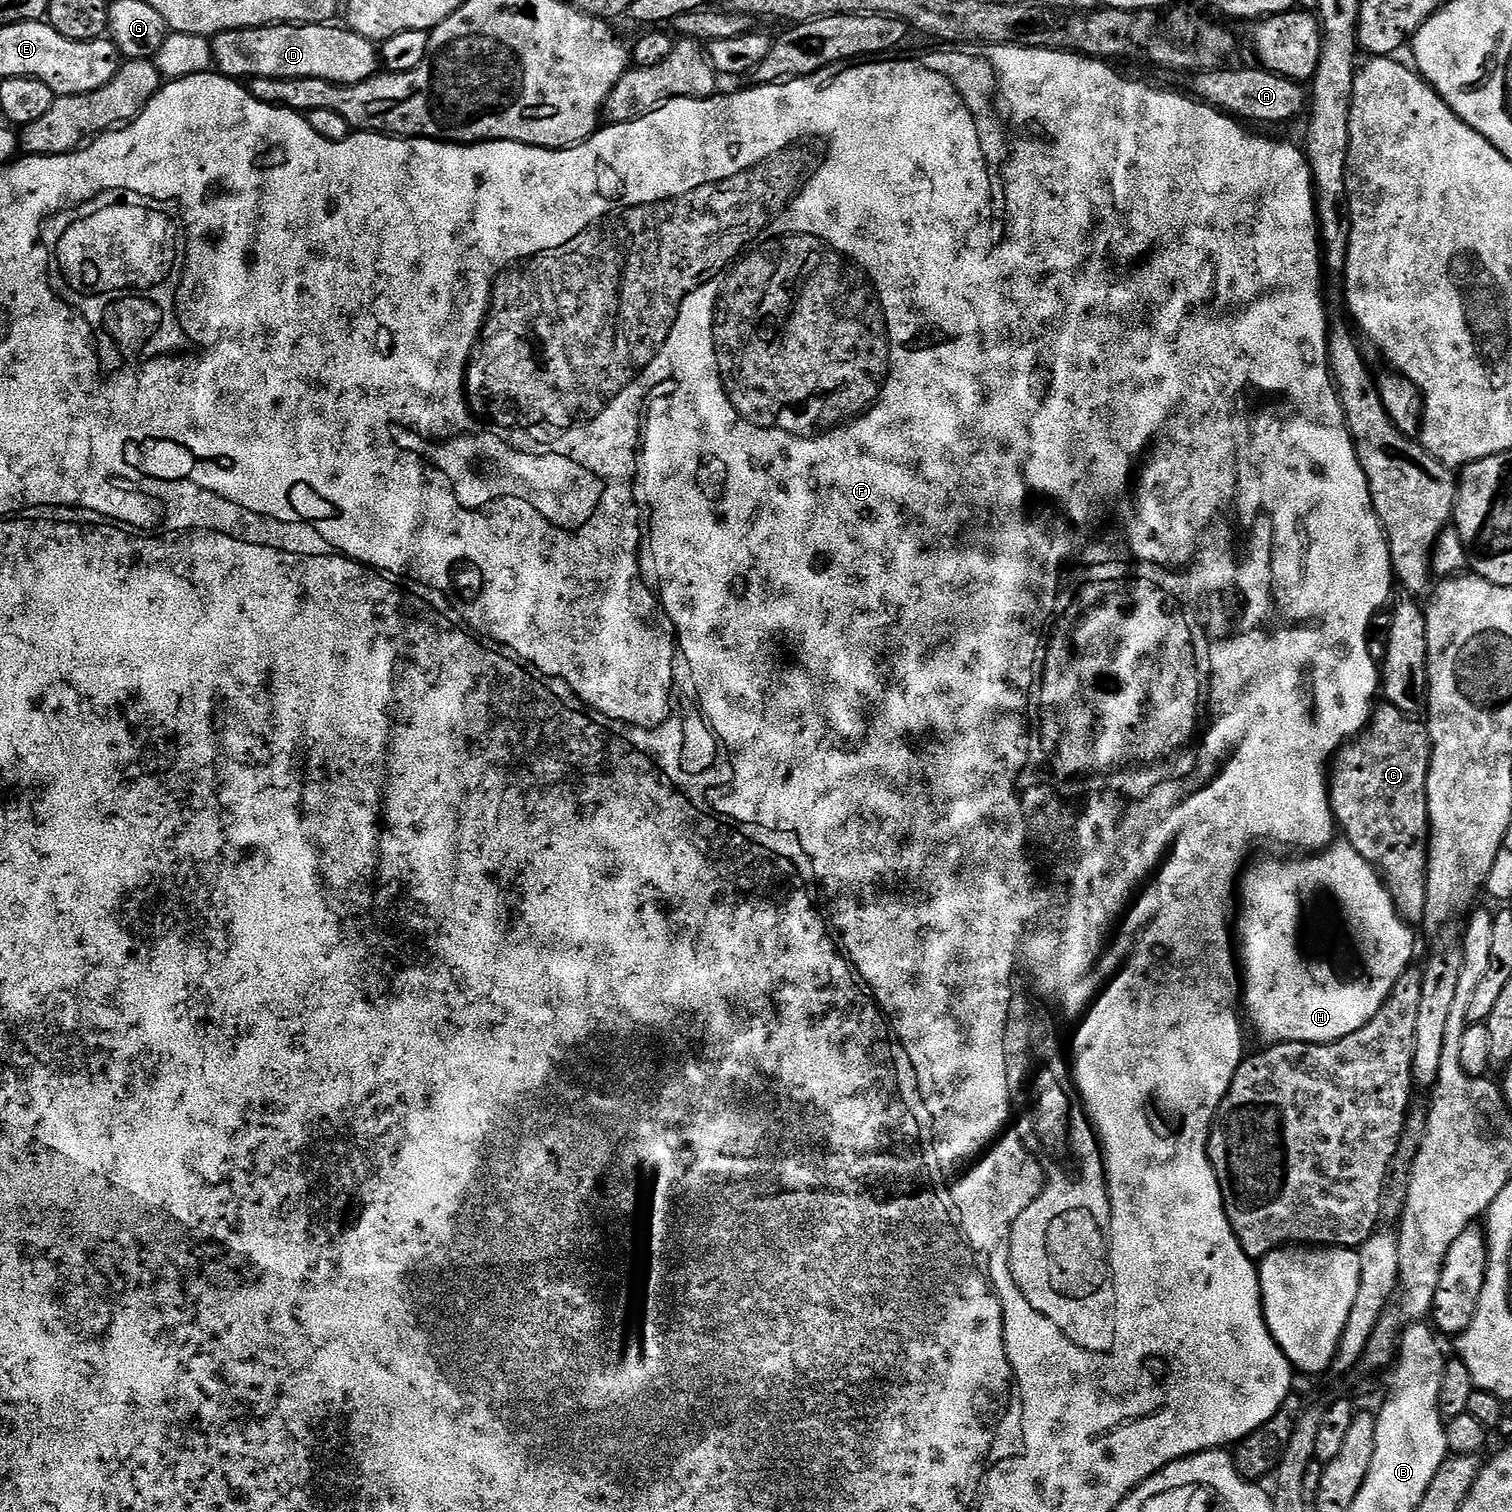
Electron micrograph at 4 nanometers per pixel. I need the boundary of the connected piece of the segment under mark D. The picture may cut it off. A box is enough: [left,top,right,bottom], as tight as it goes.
[211,24,381,84]

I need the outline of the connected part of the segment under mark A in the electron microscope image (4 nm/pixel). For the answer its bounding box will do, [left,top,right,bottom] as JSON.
[1191,66,1310,125]

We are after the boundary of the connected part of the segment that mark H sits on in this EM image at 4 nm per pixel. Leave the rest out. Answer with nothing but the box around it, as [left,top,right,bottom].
[1238,842,1416,1046]

